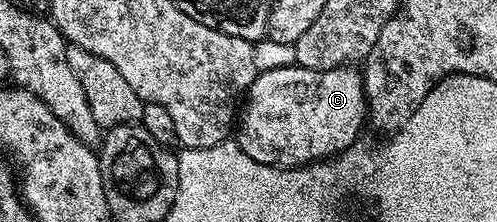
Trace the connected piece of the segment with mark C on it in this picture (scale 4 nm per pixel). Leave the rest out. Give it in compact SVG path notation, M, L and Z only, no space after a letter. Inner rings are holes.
M299 66L264 68L246 93L234 132L235 143L254 158L254 162L275 168L303 168L305 164L315 164L345 152L351 144L357 143L359 136L356 135L366 124L364 77L352 68L355 67L341 66L325 72Z

